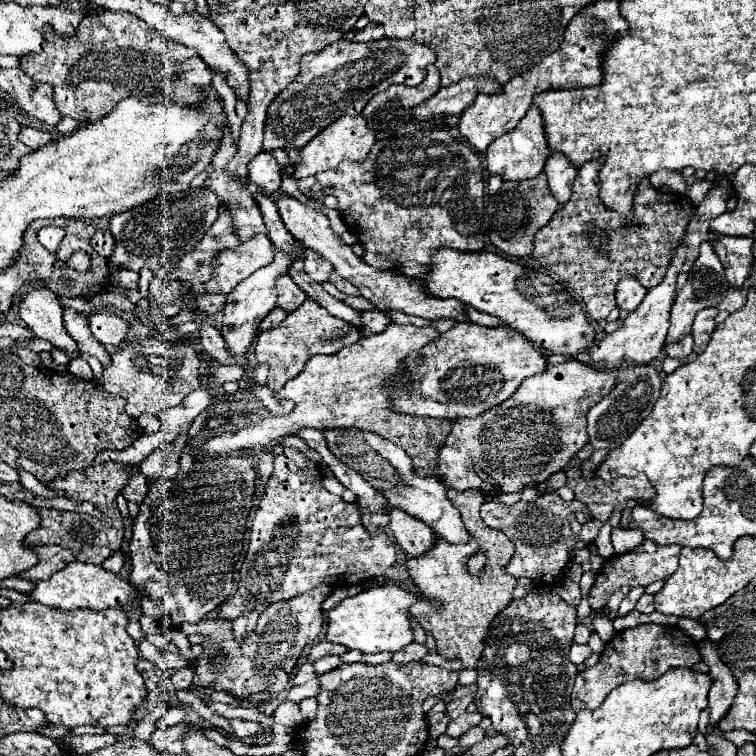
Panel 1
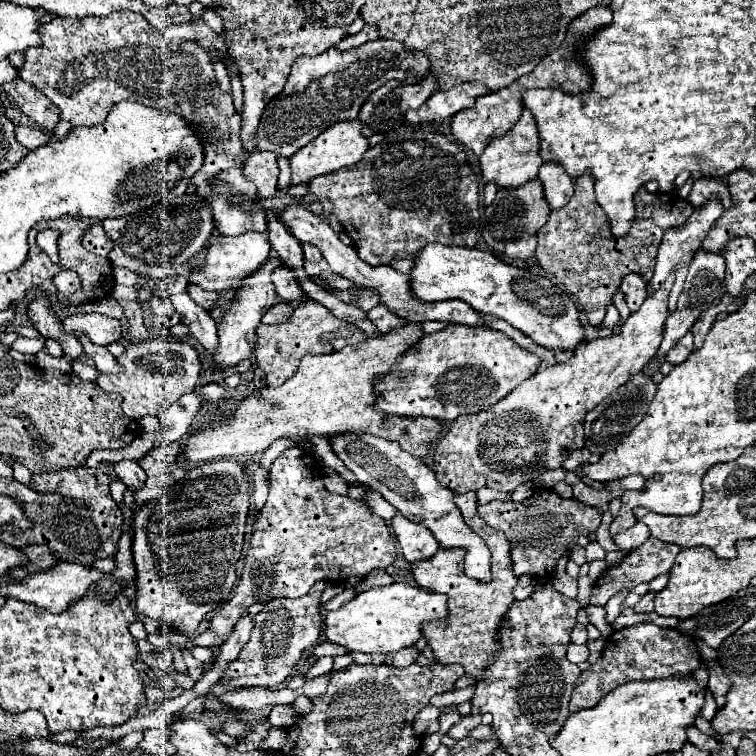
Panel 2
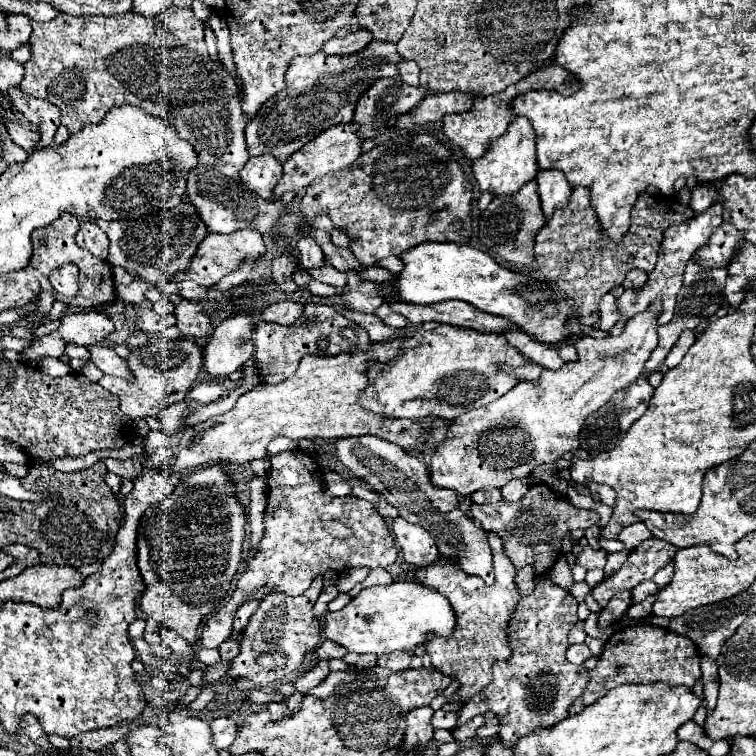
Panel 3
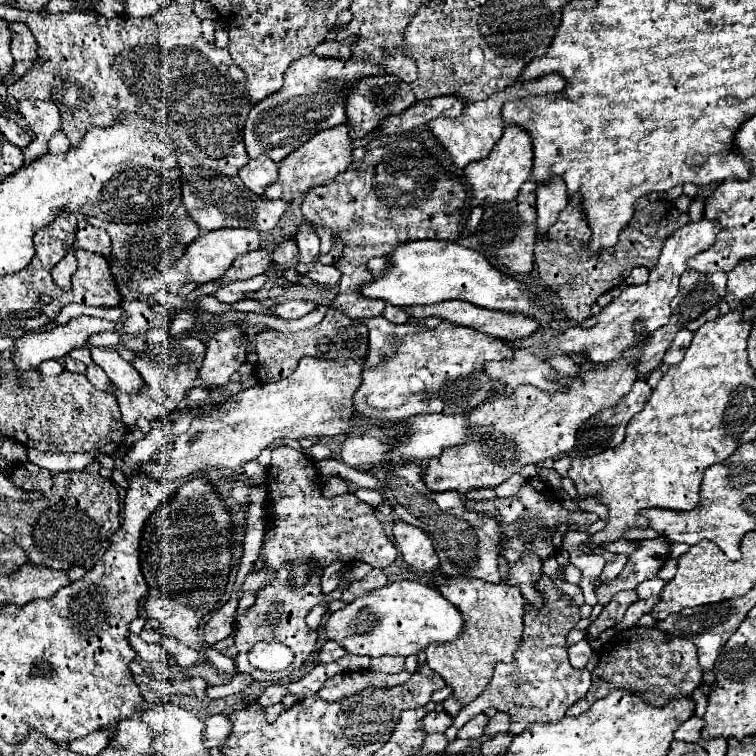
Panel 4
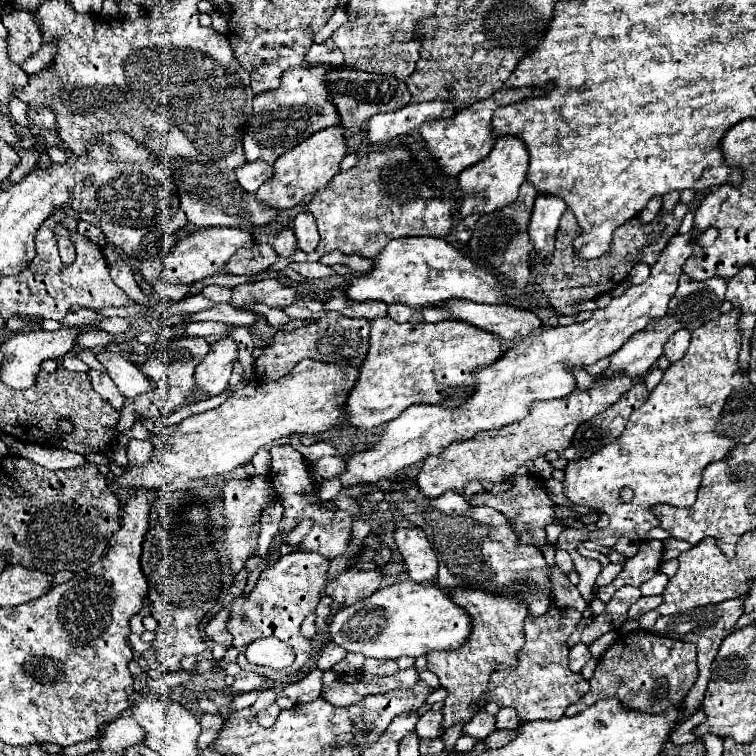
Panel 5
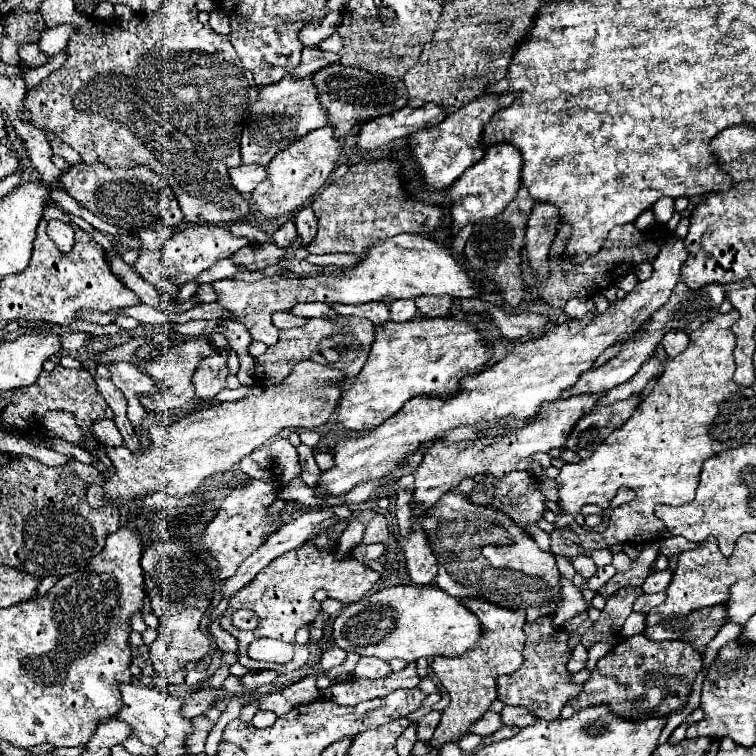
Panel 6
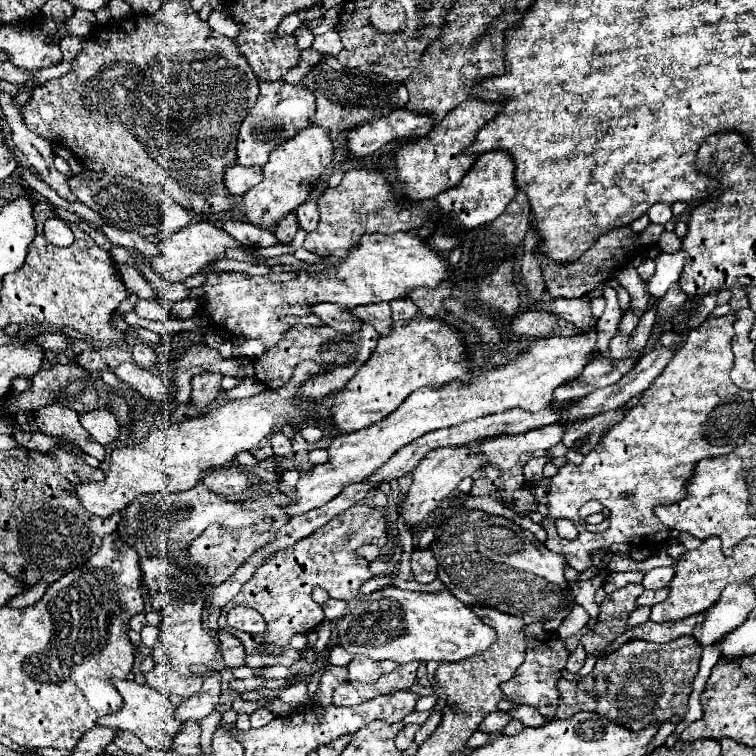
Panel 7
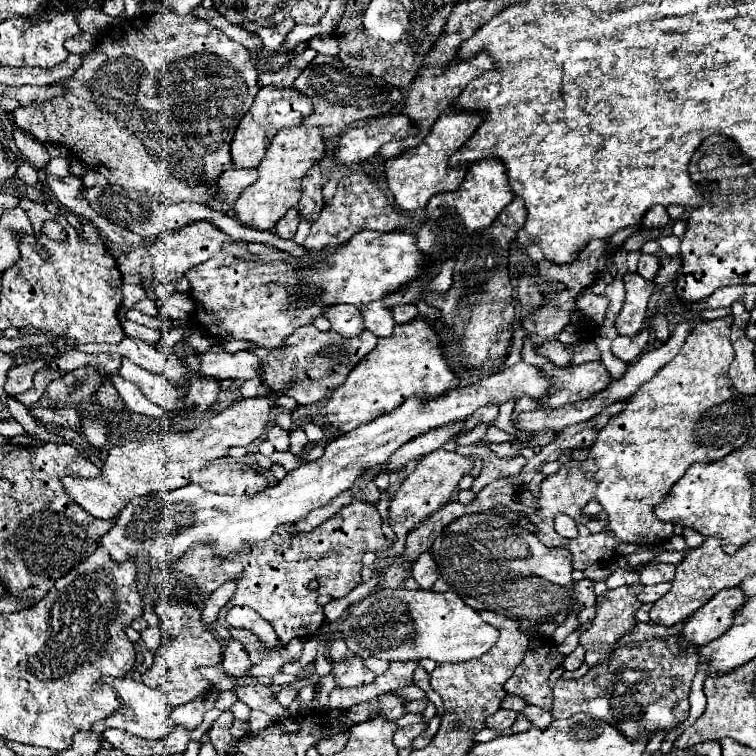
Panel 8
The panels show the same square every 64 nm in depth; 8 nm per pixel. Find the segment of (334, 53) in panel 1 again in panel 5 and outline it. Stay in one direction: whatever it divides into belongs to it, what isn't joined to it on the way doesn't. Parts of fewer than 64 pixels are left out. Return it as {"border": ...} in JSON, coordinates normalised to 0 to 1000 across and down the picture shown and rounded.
{"border":[[[397,85],[376,95],[370,116],[349,122],[336,130],[331,164],[323,175],[323,201],[328,214],[347,209],[354,217],[362,217],[373,204],[386,198],[392,190],[402,188],[415,175],[450,164],[444,140],[439,138],[439,132],[434,132],[434,95],[444,90],[452,87]]]}

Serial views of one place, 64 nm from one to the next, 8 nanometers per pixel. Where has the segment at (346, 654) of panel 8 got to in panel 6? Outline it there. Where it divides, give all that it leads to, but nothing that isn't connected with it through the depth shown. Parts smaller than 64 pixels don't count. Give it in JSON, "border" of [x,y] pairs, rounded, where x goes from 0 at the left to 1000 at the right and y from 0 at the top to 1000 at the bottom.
{"border":[[[434,854],[431,862],[429,862],[426,870],[423,870],[423,886],[426,886],[426,889],[434,889],[439,881],[452,878],[455,873],[458,873],[458,862],[455,862],[452,857],[447,857],[447,854]]]}

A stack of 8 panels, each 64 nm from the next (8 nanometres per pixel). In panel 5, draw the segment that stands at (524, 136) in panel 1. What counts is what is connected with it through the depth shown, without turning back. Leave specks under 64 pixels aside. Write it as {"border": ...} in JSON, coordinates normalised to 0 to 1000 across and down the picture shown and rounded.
{"border":[[[661,180],[643,212],[619,220],[606,233],[608,246],[616,251],[608,272],[608,288],[619,283],[646,283],[680,267],[688,243],[696,238],[696,228],[698,228],[698,196],[693,196],[693,188],[683,185],[683,180]]]}

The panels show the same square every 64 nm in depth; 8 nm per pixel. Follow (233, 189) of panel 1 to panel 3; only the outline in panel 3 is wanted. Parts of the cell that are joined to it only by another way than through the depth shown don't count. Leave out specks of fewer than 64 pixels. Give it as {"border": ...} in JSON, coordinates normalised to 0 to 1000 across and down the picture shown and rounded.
{"border":[[[225,8],[214,24],[190,24],[185,19],[167,16],[146,24],[77,19],[69,29],[42,26],[42,74],[32,85],[32,103],[26,116],[34,124],[61,130],[74,138],[82,148],[82,164],[87,164],[93,177],[106,175],[111,164],[132,164],[148,140],[161,138],[177,138],[204,153],[225,159],[233,167],[238,183],[249,185],[262,201],[262,220],[249,230],[246,251],[275,304],[288,310],[307,310],[320,302],[333,302],[347,310],[357,310],[370,288],[370,280],[376,278],[376,270],[382,270],[390,255],[378,254],[368,267],[354,267],[320,243],[315,228],[331,206],[323,185],[325,156],[317,143],[317,111],[296,93],[294,85],[278,79],[270,56],[270,37],[259,37],[259,29],[265,26],[257,24],[251,11],[233,8]]]}

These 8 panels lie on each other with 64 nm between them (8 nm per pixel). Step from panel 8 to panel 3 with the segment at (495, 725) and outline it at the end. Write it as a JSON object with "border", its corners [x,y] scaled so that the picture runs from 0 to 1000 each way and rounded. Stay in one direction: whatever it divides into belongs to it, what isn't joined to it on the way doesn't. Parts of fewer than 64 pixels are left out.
{"border":[[[630,947],[630,950],[619,952],[616,958],[603,960],[603,963],[598,966],[598,974],[601,974],[606,981],[614,981],[614,979],[619,979],[619,976],[627,976],[630,966],[632,966],[638,958],[640,958],[640,950],[638,950],[638,947]]]}

